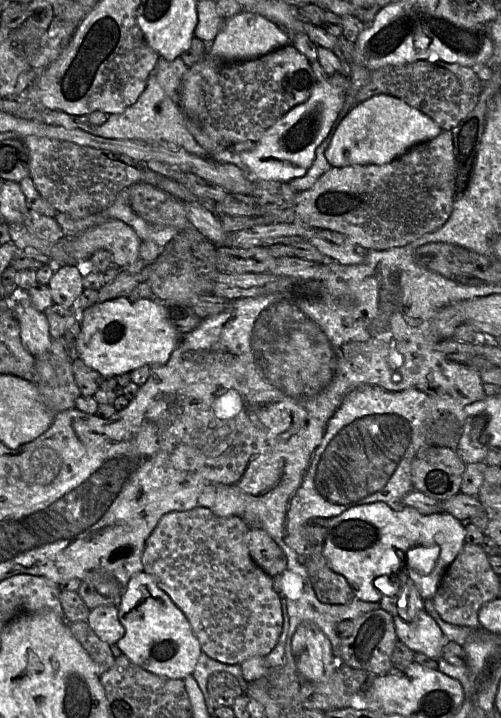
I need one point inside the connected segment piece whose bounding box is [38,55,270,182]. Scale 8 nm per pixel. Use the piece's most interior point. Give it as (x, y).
(156, 116)

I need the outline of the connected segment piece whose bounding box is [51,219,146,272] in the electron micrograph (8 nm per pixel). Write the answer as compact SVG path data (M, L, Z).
M111 219L96 225L83 233L63 237L55 243L51 249L51 262L57 265L78 264L90 260L90 257L99 249L108 250L113 256L113 264L127 272L139 272L143 267L143 260L140 259L139 250L142 240L135 230L121 220Z

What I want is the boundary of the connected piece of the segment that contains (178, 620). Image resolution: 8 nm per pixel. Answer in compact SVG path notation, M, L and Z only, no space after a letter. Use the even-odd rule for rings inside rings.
M140 572L130 578L123 589L118 604L118 616L125 628L125 634L115 645L131 662L153 674L172 679L184 679L194 672L202 653L200 643L194 635L186 616L158 586L153 576L145 572Z

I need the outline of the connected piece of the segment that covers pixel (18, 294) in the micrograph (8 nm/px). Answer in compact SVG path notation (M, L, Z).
M17 288L11 296L4 298L19 322L21 339L26 350L34 357L49 352L52 338L47 318L43 312L34 308L28 291Z

